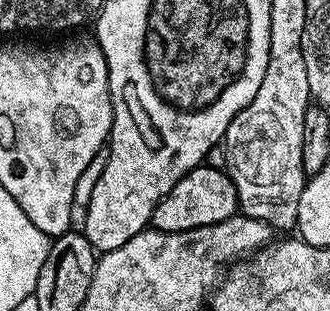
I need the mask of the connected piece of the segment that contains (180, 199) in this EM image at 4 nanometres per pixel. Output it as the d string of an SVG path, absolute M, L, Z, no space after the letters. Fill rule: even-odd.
M201 164L195 166L158 204L152 213L151 229L162 232L186 232L232 217L238 210L238 196L230 176L221 167Z

